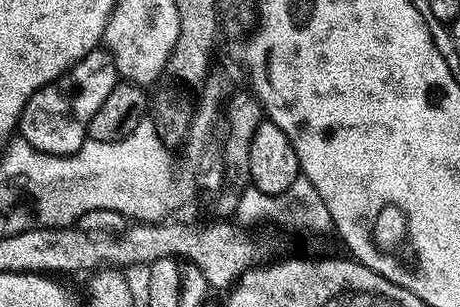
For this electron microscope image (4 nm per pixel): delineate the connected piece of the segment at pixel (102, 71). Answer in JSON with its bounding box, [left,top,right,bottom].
[18,49,120,155]

